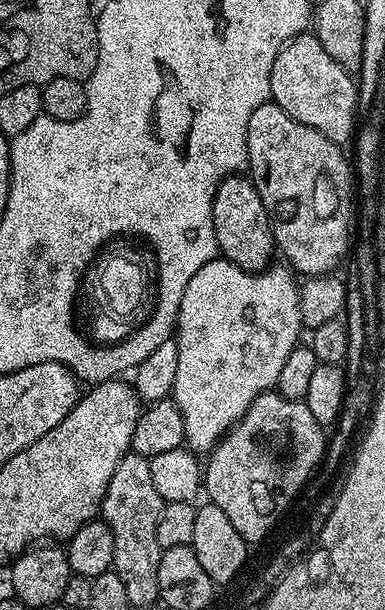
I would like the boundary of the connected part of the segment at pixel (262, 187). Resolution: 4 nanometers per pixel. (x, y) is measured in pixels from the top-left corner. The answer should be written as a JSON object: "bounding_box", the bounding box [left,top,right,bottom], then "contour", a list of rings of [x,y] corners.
{"bounding_box":[247,101,355,277],"contour":[[[272,101],[259,105],[259,109],[251,113],[251,121],[247,121],[248,170],[265,211],[269,214],[276,250],[280,254],[282,251],[289,258],[288,266],[301,277],[330,274],[334,270],[333,266],[351,251],[351,228],[355,223],[355,187],[351,182],[350,160],[345,160],[341,151],[344,150],[323,137],[323,133],[295,121]]]}

